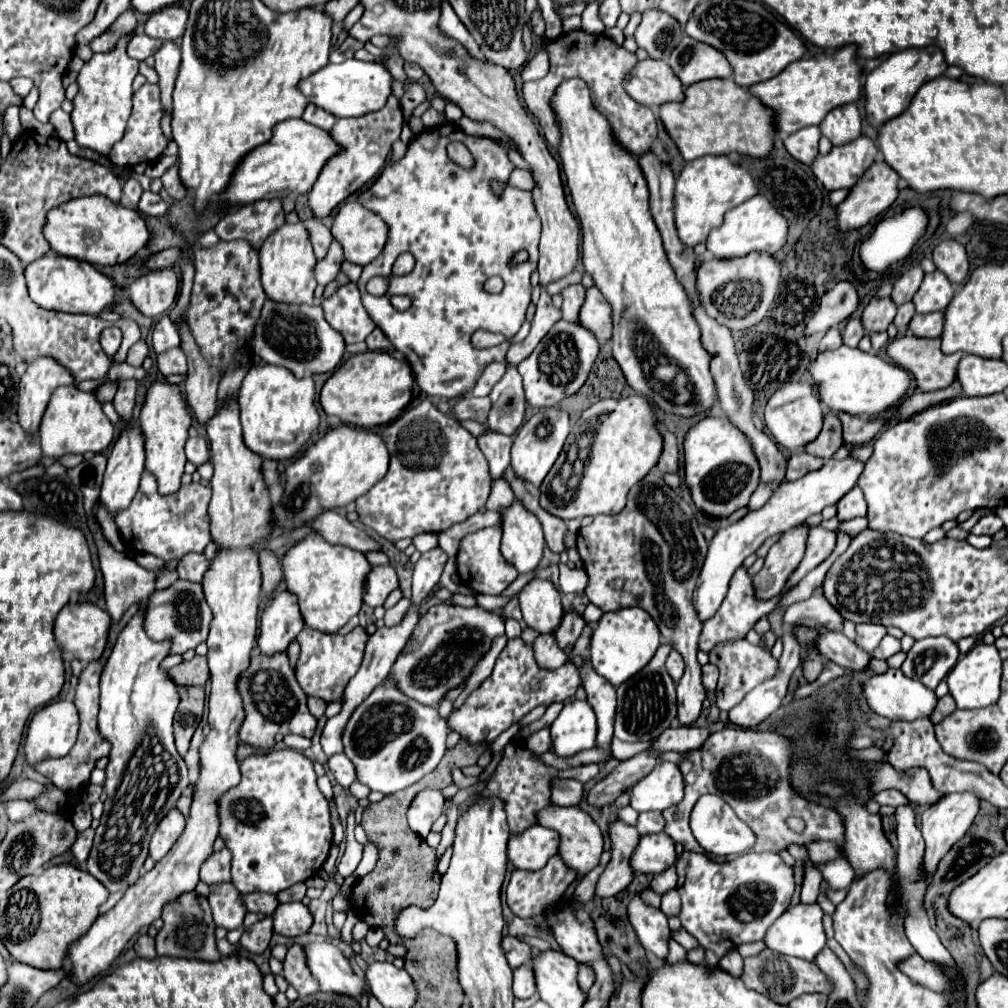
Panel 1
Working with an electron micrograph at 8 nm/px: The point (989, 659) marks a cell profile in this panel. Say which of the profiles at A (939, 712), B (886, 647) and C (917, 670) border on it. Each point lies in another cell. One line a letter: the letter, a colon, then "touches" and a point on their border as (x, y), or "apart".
A: touches (953, 699)
B: apart
C: touches (953, 667)

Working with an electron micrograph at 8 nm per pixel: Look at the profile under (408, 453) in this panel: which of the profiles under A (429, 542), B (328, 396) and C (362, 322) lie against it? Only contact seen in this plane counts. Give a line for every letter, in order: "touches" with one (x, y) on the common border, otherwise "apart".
A: touches (424, 532)
B: touches (396, 418)
C: apart

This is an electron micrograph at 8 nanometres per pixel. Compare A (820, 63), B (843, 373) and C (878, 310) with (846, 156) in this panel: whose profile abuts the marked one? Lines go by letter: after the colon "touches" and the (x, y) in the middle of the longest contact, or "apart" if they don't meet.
A: apart
B: apart
C: apart

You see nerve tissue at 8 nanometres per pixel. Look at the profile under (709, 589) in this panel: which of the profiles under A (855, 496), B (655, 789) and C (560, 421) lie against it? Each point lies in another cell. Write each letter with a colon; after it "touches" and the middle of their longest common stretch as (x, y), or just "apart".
A: touches (845, 494)
B: apart
C: apart

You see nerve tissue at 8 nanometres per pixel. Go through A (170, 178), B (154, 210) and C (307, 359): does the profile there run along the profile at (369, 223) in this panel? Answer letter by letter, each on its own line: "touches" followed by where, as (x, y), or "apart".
A: apart
B: apart
C: apart

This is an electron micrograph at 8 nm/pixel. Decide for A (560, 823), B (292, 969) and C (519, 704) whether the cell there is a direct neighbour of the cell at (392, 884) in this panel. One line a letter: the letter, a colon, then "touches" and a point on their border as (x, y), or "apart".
A: apart
B: apart
C: touches (474, 744)

